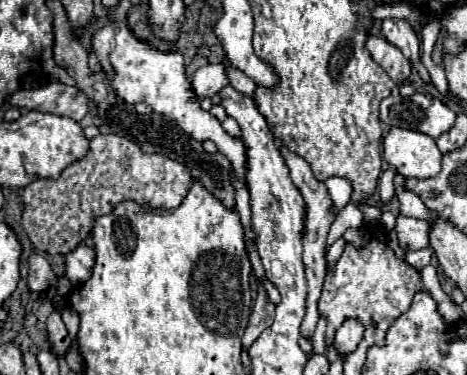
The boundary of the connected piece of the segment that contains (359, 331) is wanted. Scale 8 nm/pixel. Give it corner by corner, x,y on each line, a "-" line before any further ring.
347,318
339,326
339,330
335,334
335,342
333,342
335,350
339,352
339,356
351,354
359,346
359,342
363,340
363,330
365,330
363,324
359,320
355,320
355,318

